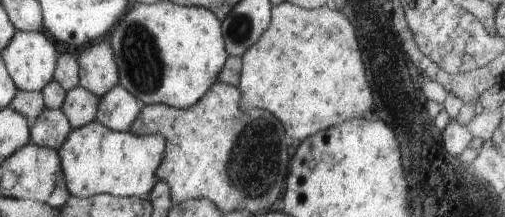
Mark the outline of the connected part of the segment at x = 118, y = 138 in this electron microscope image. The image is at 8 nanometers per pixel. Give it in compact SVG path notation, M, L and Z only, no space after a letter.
M94 120L82 128L72 129L57 151L71 196L108 194L147 198L159 181L154 172L162 162L163 152L166 152L166 140L160 134L135 135L130 131L113 131Z

